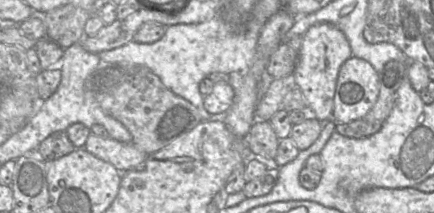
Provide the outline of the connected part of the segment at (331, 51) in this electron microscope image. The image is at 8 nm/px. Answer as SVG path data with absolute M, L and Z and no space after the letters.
M332 24L313 25L303 35L293 75L297 87L307 100L308 108L322 123L332 119L338 73L342 64L350 57L352 57L352 51L347 38Z

